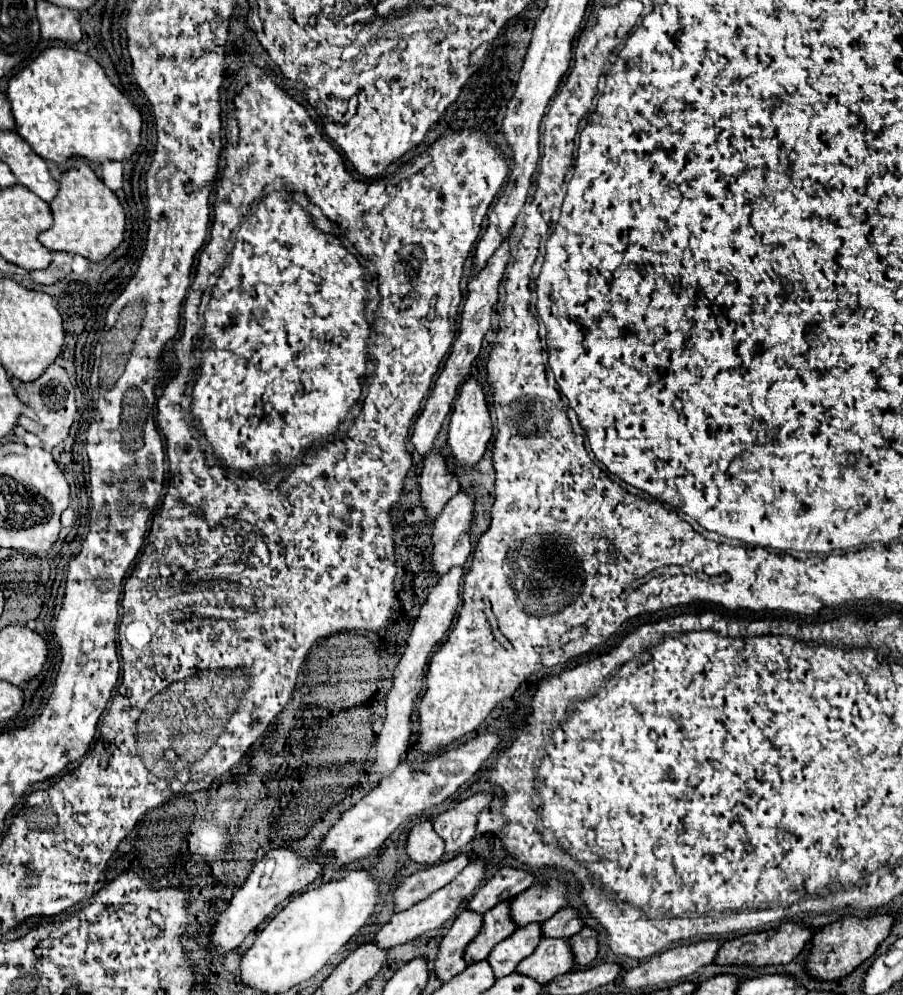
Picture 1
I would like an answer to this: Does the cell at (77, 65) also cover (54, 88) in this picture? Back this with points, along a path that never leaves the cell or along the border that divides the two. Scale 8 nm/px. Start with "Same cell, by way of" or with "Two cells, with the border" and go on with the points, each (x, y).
Same cell, by way of (69, 81)

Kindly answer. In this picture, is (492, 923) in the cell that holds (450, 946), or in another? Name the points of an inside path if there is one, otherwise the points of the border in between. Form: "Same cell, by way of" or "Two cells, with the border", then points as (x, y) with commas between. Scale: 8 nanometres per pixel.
Two cells, with the border (468, 966), (463, 955), (466, 952), (467, 945), (470, 945), (471, 941), (475, 940), (477, 933), (480, 931), (483, 924), (483, 914)

